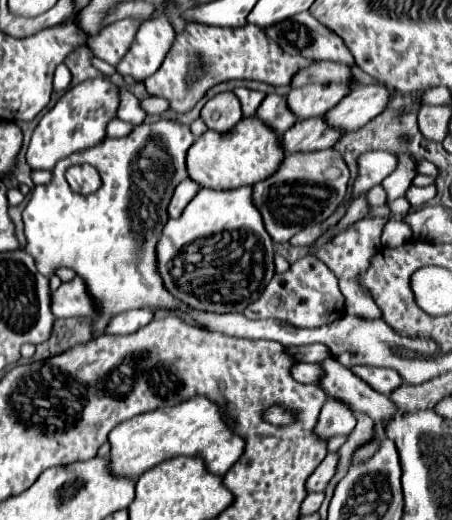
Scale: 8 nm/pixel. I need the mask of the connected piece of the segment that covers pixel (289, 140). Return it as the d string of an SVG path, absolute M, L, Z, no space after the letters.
M323 118L297 120L291 130L281 136L281 148L291 152L313 152L331 148L341 134L335 128L329 128Z

